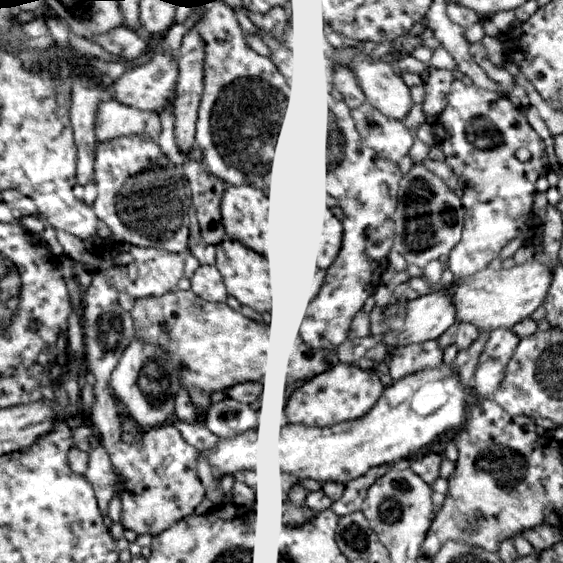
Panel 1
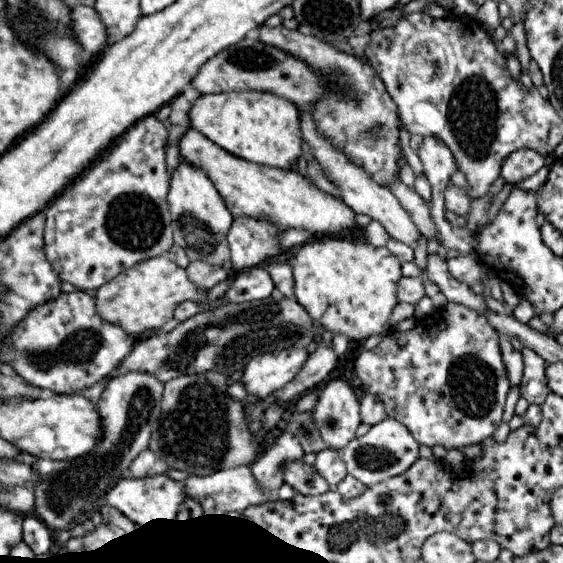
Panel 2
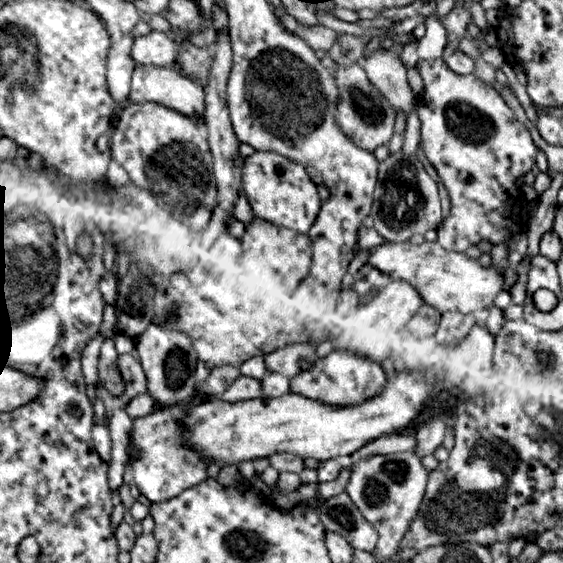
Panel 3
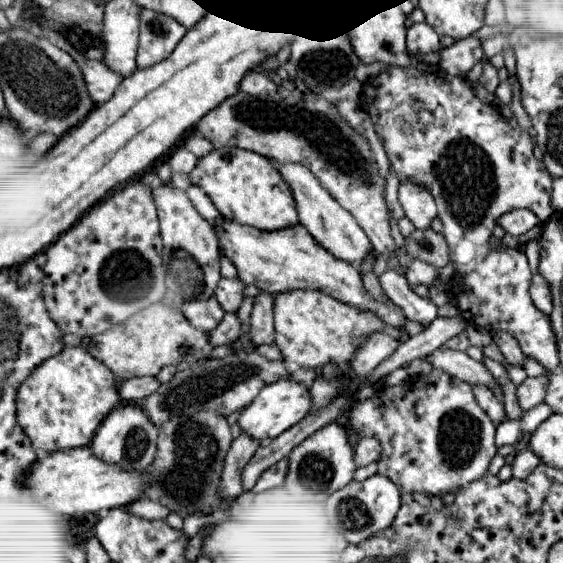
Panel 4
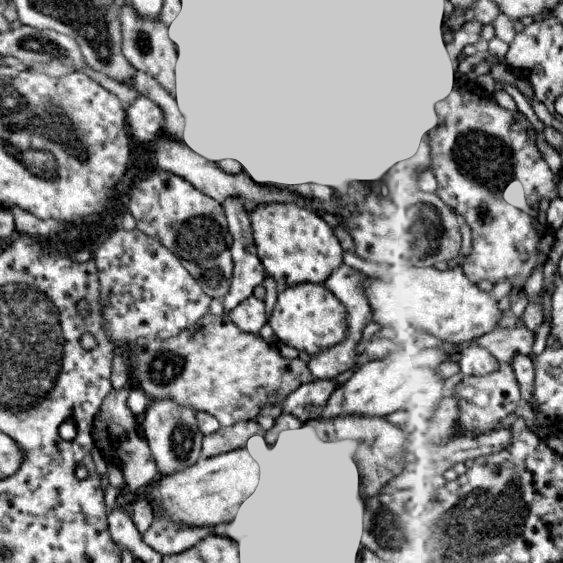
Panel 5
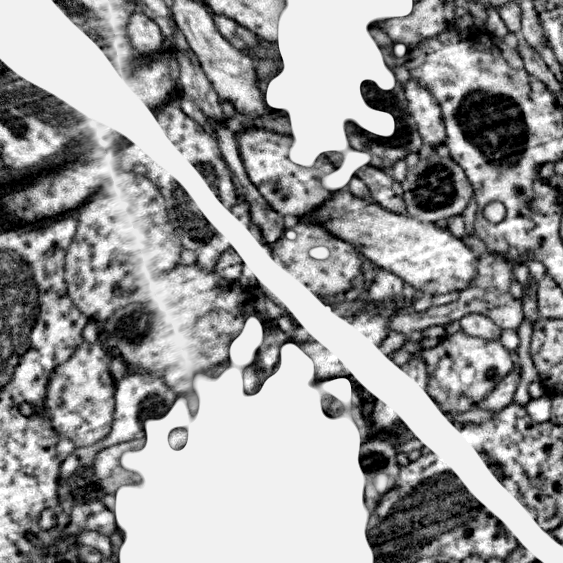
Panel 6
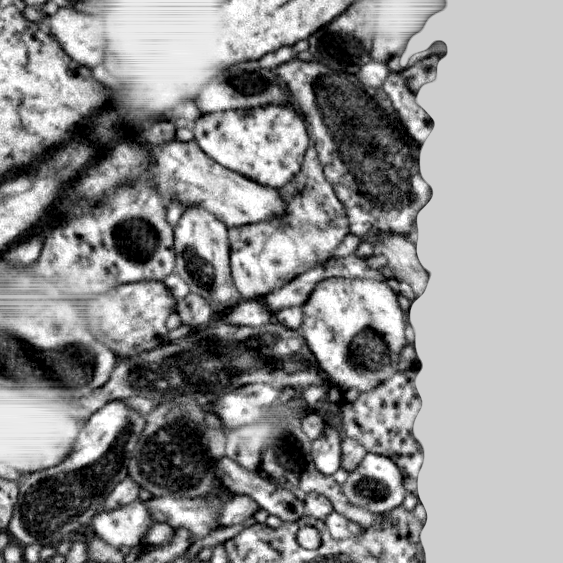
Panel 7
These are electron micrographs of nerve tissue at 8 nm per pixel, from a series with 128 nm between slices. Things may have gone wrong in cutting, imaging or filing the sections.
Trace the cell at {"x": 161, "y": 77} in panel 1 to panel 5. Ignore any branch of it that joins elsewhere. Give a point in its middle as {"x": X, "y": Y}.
{"x": 145, "y": 121}

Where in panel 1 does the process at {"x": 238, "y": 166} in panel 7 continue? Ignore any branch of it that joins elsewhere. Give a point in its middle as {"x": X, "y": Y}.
{"x": 248, "y": 214}

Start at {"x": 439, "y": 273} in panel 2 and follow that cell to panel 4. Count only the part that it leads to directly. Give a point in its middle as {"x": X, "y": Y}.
{"x": 422, "y": 311}

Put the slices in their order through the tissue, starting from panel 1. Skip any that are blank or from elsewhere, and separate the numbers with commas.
1, 3, 5, 6, 4, 2, 7

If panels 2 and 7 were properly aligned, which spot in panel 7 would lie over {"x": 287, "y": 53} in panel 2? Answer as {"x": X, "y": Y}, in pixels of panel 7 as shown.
{"x": 301, "y": 81}

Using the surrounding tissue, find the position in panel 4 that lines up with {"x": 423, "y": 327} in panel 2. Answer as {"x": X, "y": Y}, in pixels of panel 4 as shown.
{"x": 410, "y": 385}

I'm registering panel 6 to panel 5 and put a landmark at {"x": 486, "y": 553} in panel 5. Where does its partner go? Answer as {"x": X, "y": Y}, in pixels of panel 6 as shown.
{"x": 447, "y": 533}

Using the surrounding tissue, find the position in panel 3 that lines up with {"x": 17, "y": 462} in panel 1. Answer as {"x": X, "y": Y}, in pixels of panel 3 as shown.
{"x": 35, "y": 418}

